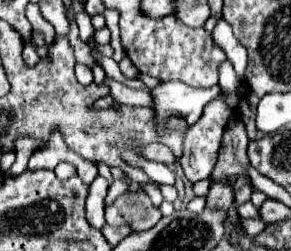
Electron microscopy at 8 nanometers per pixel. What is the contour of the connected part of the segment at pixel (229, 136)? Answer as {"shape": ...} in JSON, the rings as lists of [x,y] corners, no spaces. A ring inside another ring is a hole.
{"shape":[[[231,118],[223,134],[223,144],[219,150],[217,166],[213,170],[213,180],[217,182],[217,180],[227,180],[235,176],[233,188],[235,188],[237,204],[247,202],[253,192],[249,176],[247,176],[247,168],[249,168],[247,144],[249,144],[249,138],[245,134],[243,122],[237,118]]]}

